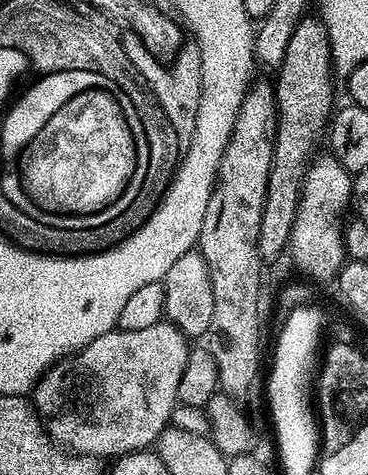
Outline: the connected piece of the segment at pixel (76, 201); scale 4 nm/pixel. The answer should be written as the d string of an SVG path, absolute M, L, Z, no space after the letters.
M103 93L95 96L78 96L70 100L66 106L66 116L54 116L50 122L50 132L40 144L36 152L36 162L30 166L30 172L22 172L20 184L28 188L28 194L34 198L34 202L42 204L44 208L55 208L57 212L64 210L93 210L100 214L108 206L108 194L123 196L131 193L135 181L145 172L150 161L148 155L149 131L130 124L132 107L128 104L112 106L107 110L103 106L105 95Z

